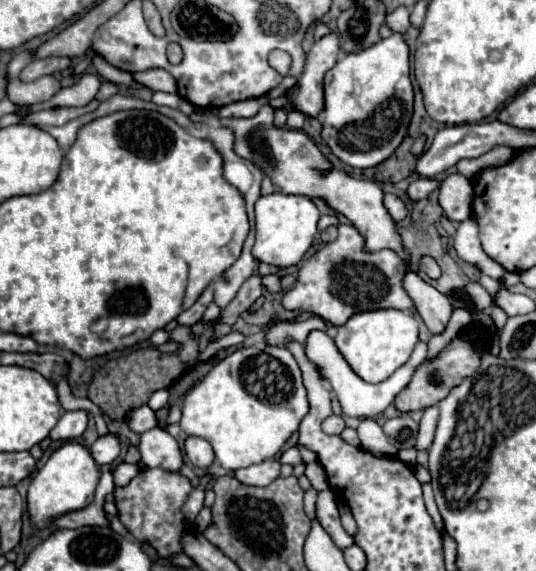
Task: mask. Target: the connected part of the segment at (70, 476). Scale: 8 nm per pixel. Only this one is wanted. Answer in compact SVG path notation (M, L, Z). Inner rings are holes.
M66 443L60 449L56 449L28 487L26 501L28 501L30 523L38 529L46 529L48 523L52 523L56 517L90 505L98 477L100 477L100 467L92 459L90 451L80 443Z

